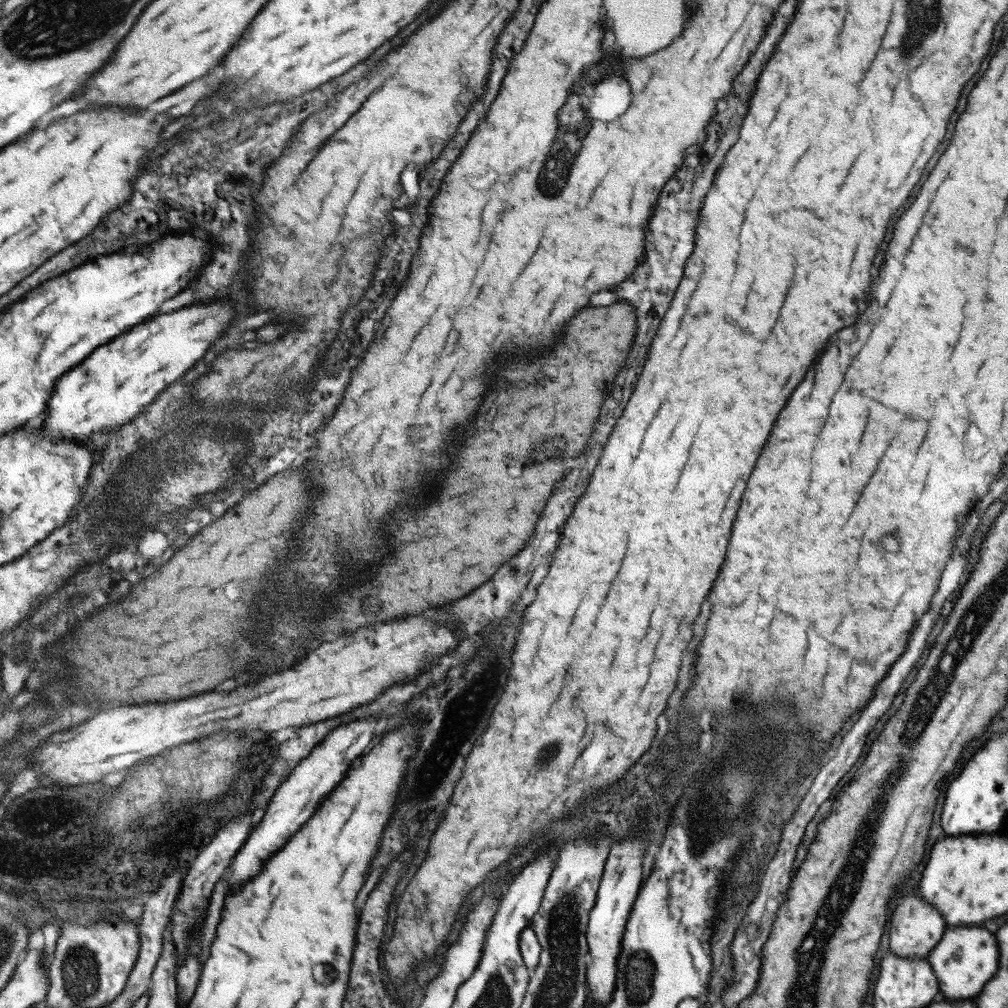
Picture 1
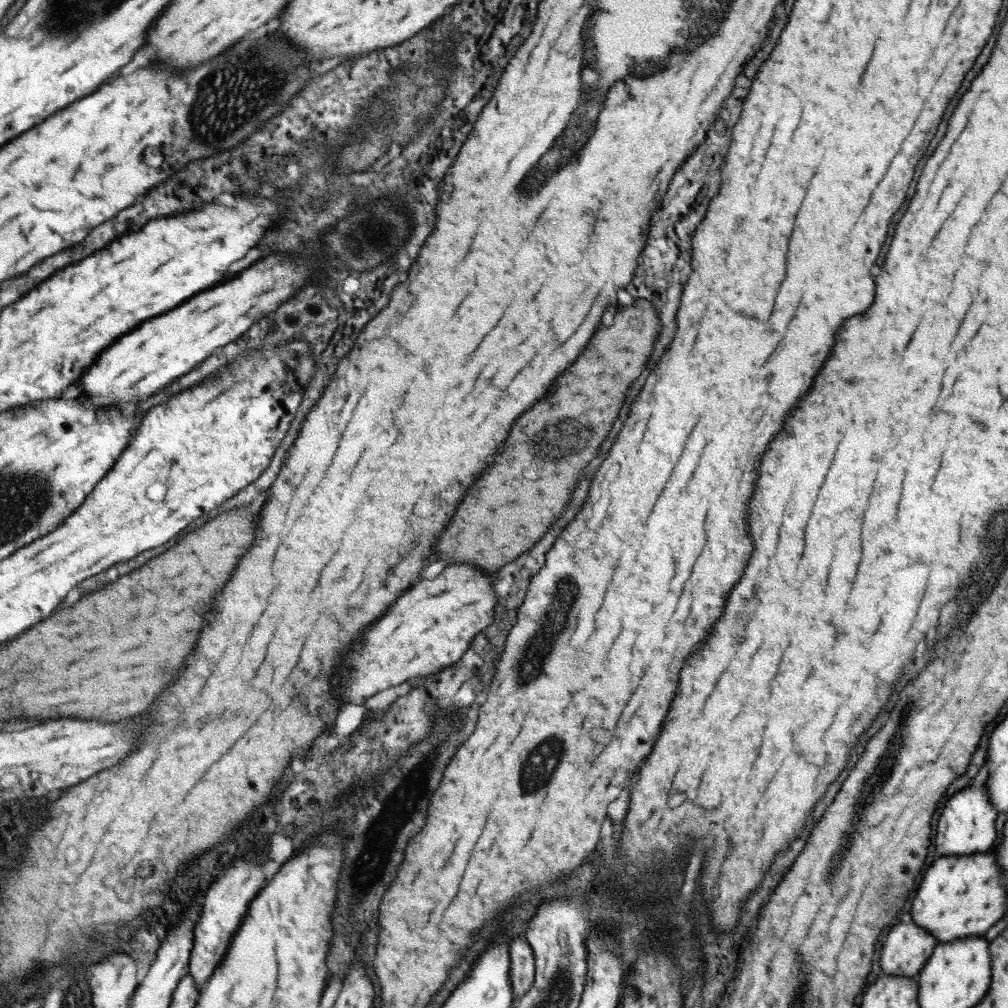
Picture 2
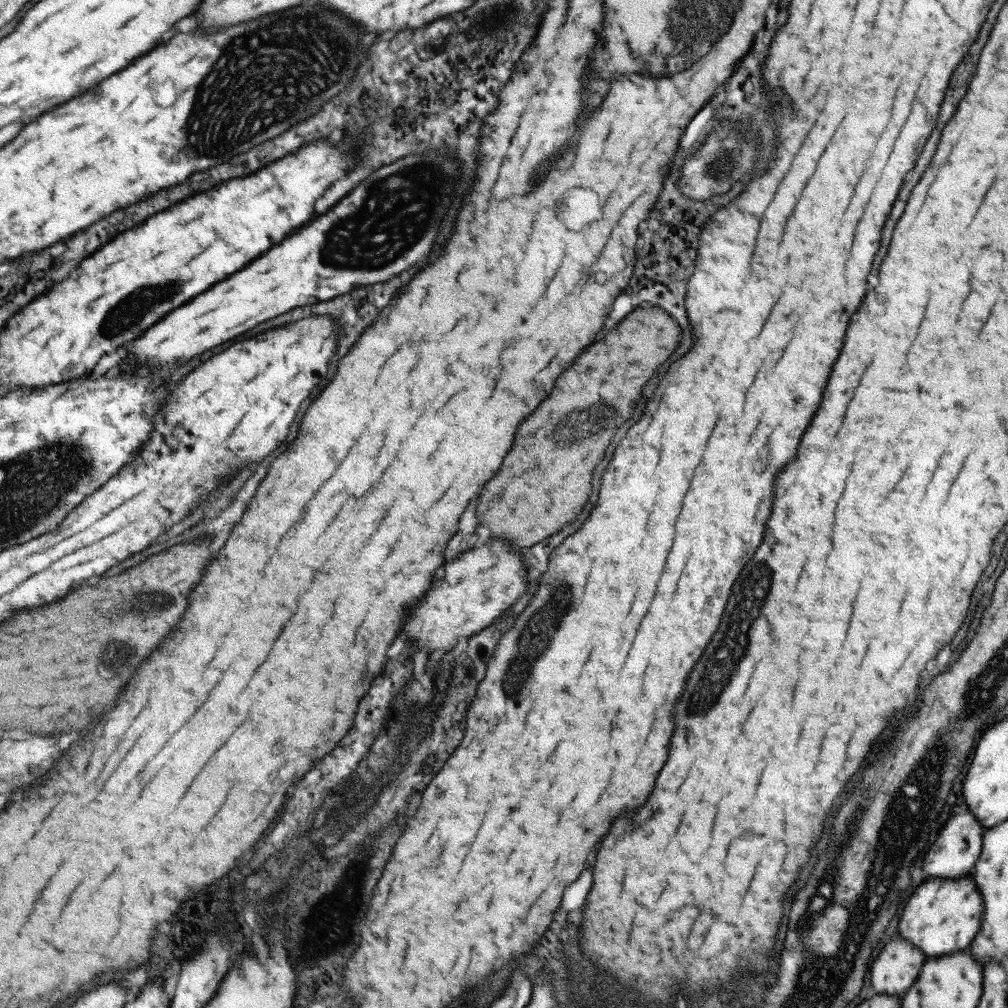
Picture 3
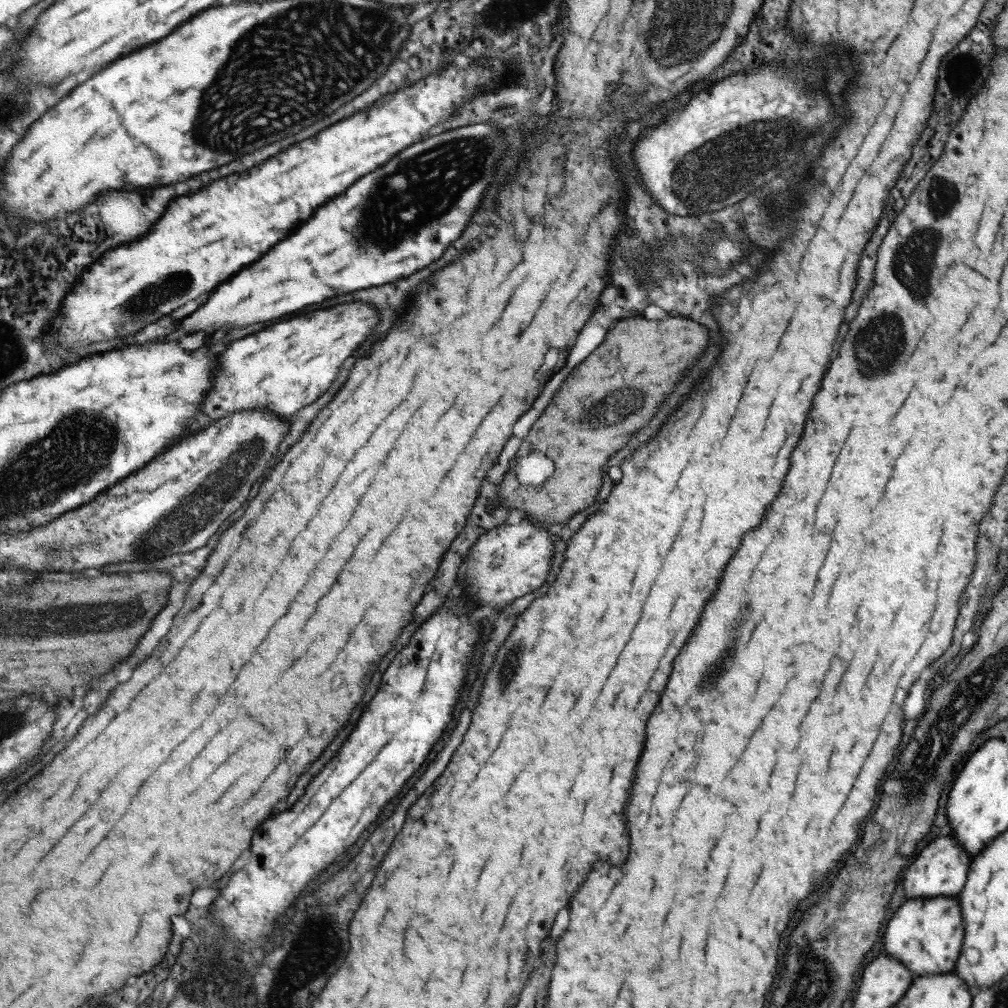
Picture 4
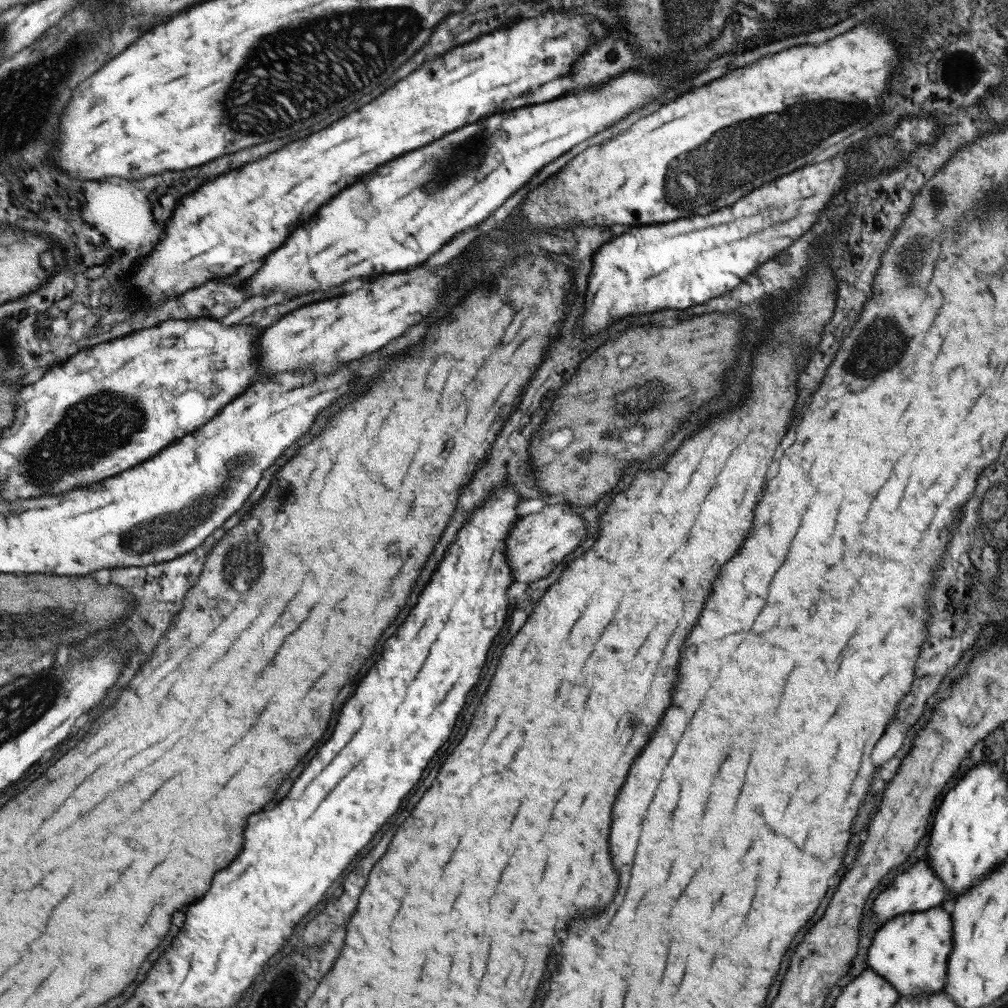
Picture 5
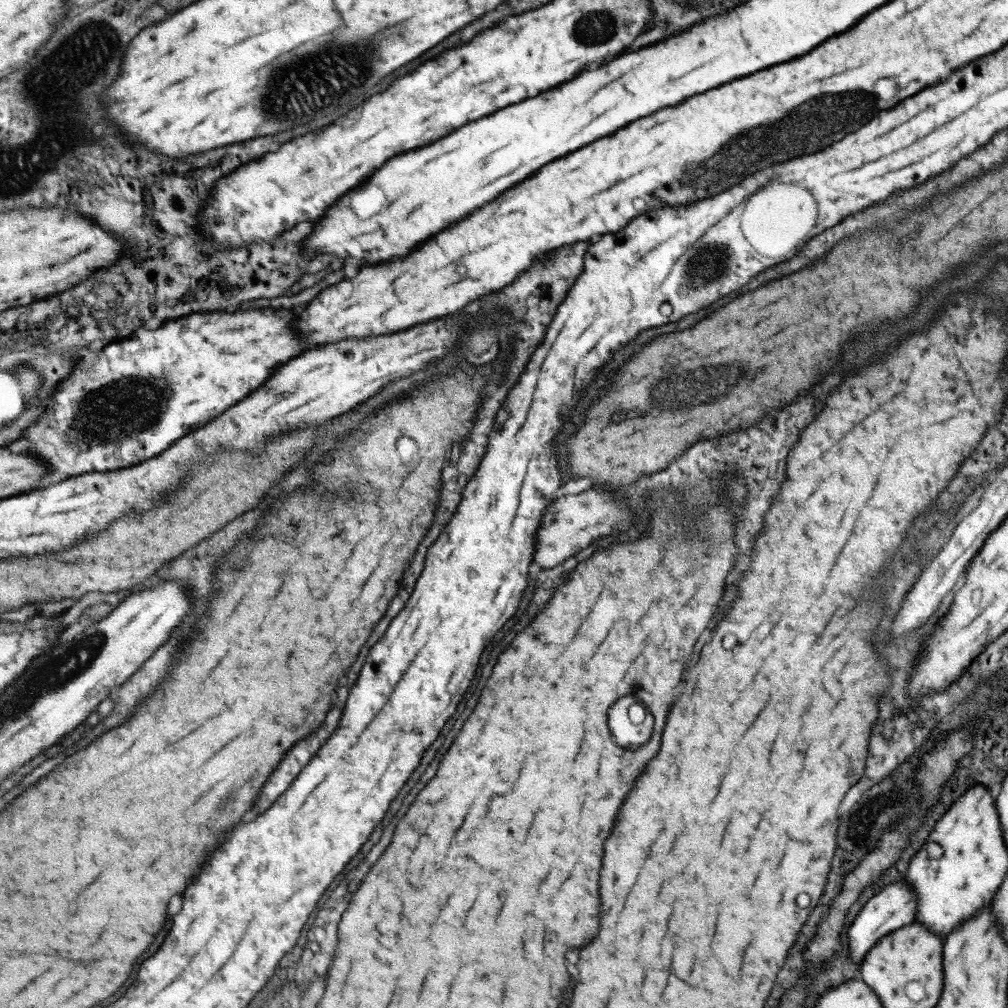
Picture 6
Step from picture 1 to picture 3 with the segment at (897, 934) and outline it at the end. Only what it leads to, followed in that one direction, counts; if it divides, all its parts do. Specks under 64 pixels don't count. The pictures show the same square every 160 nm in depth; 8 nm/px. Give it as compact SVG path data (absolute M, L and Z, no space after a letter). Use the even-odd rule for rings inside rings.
M899 935L891 937L868 967L874 994L900 997L915 982L925 960L920 948Z

